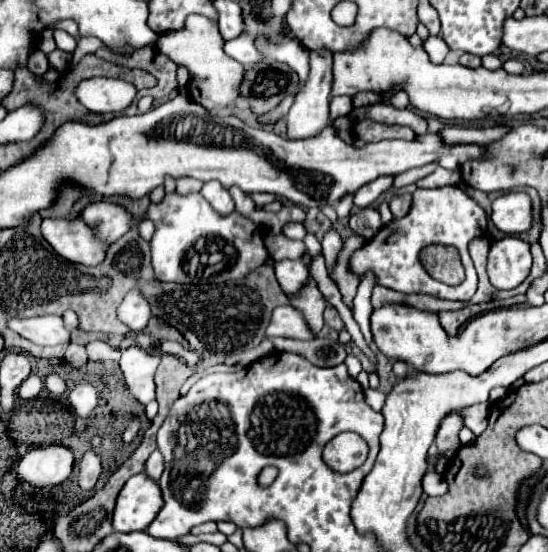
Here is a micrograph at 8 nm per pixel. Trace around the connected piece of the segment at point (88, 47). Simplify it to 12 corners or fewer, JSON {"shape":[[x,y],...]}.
{"shape":[[77,37],[77,47],[66,71],[103,43],[95,37]]}

